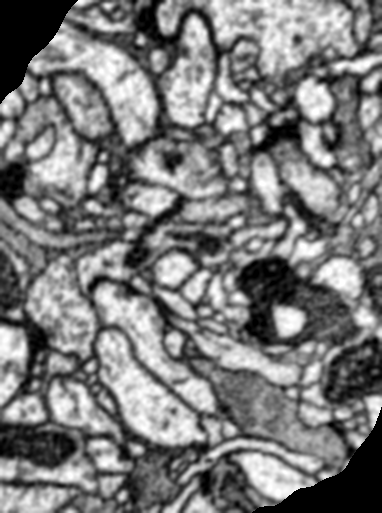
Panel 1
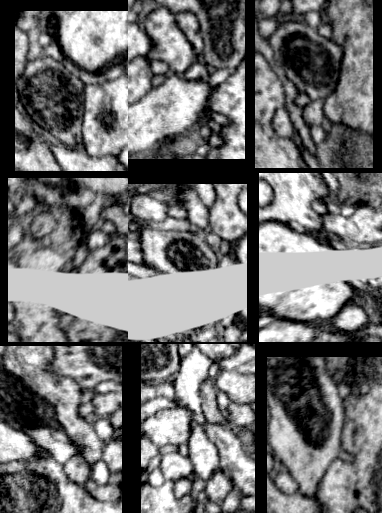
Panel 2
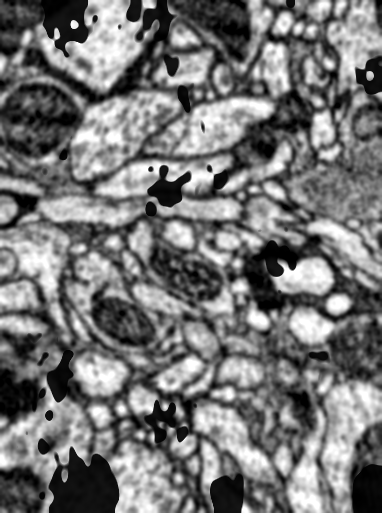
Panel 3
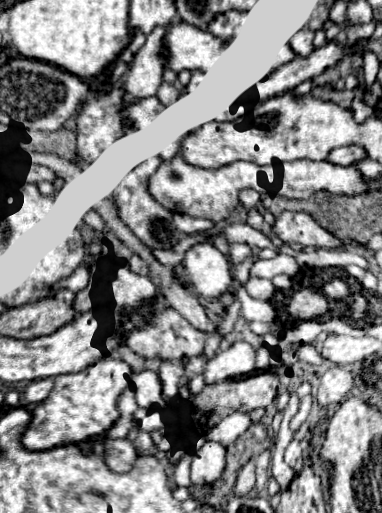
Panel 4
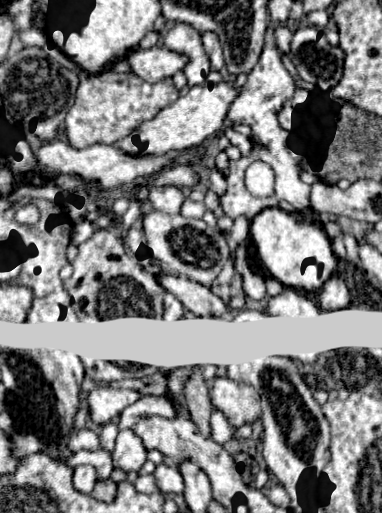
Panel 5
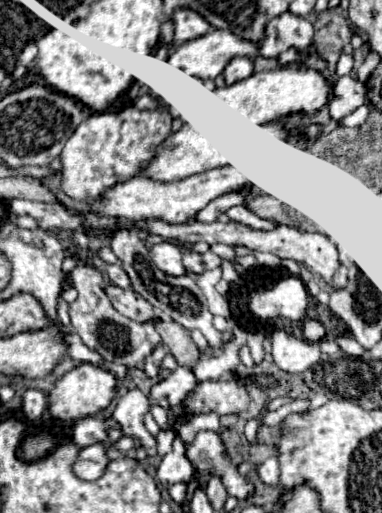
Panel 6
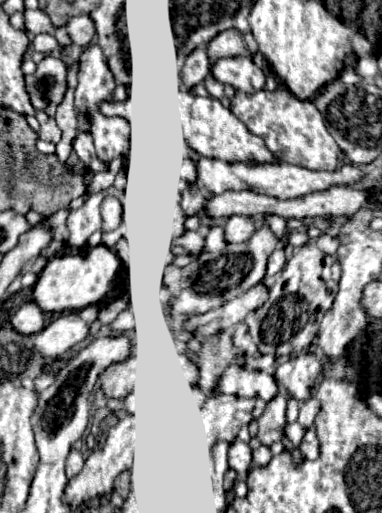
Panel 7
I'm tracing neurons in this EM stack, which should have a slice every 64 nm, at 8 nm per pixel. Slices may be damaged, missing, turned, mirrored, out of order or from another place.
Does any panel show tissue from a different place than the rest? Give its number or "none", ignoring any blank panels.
none

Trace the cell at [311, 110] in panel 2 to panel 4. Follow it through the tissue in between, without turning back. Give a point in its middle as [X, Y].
[347, 156]

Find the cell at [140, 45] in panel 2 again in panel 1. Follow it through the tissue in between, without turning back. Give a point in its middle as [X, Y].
[72, 404]

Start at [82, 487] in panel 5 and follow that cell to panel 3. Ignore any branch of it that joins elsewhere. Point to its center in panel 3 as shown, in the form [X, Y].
[103, 444]

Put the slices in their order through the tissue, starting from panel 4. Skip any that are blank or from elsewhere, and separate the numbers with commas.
4, 1, 6, 3, 7, 5, 2

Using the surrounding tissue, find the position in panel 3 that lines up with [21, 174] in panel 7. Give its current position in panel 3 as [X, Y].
[358, 184]

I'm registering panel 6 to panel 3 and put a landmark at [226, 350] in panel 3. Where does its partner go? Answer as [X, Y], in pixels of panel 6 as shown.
[208, 372]

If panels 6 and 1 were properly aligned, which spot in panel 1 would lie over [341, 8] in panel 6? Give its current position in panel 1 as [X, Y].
[141, 503]

